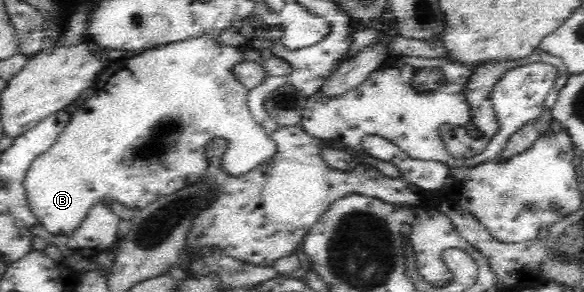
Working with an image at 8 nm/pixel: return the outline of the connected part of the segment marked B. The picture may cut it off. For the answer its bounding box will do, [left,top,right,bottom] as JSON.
[23,38,278,234]

